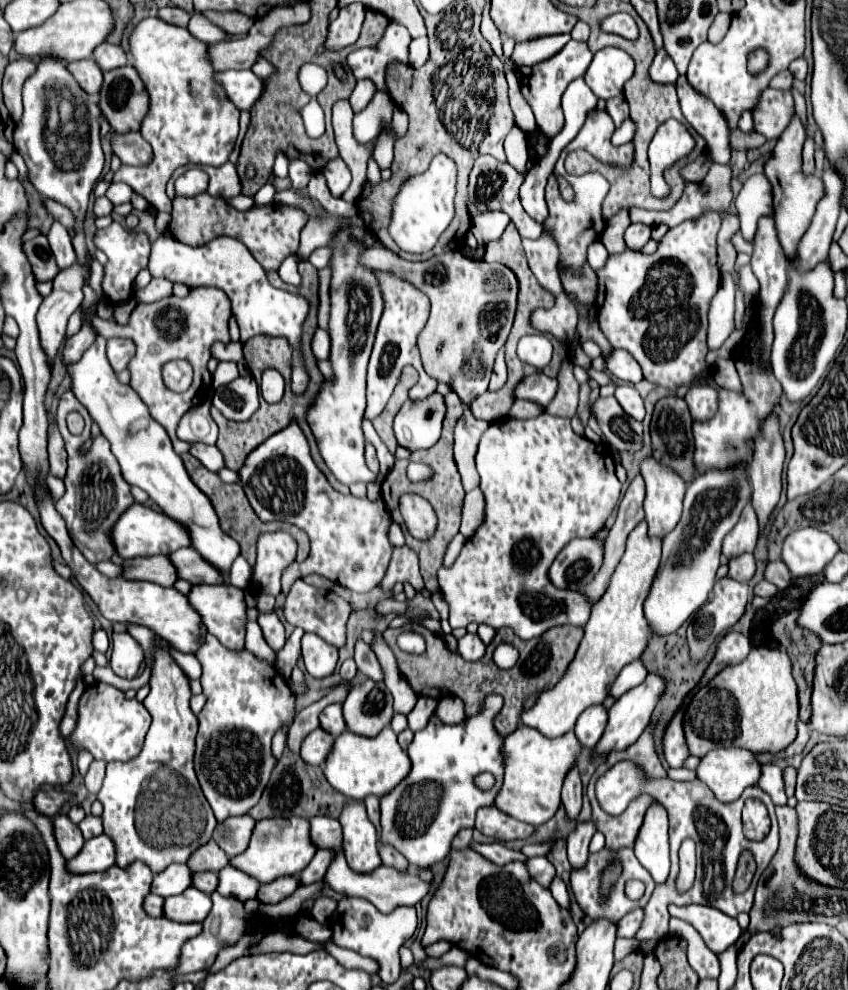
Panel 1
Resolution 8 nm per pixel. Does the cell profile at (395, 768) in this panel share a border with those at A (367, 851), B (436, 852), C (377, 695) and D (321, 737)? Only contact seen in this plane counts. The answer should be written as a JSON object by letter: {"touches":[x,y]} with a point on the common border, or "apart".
{"A":{"touches":[357,800]},"B":{"touches":[405,778]},"C":{"touches":[367,736]},"D":{"touches":[329,752]}}

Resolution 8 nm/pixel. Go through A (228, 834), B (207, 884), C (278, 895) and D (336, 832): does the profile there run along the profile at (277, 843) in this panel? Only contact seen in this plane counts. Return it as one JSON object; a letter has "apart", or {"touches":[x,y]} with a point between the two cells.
{"A":{"touches":[248,843]},"B":"apart","C":{"touches":[280,876]},"D":{"touches":[310,835]}}

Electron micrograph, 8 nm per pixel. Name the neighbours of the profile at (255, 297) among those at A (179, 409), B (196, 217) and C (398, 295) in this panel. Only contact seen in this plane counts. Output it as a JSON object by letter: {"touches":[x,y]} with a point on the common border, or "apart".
{"A":{"touches":[221,291]},"B":{"touches":[221,236]},"C":"apart"}

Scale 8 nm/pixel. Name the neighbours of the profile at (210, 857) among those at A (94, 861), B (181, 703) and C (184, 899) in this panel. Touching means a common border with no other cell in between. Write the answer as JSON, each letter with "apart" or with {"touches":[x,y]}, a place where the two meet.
{"A":"apart","B":{"touches":[198,848]},"C":"apart"}

